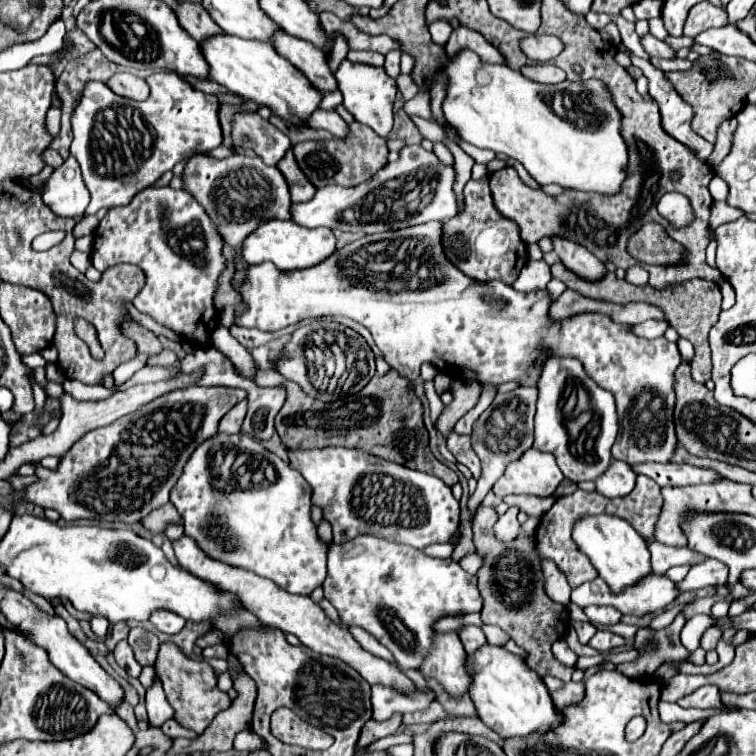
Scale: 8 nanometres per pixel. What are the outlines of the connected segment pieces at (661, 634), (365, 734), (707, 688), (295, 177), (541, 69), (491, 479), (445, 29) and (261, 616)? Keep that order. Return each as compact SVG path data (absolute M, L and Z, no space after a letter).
M680 612L668 628L638 628L634 636L634 648L638 650L638 658L634 662L620 664L618 672L630 678L650 678L664 662L688 658L690 652L680 644L680 630L684 626L684 620L684 614Z
M394 714L392 718L382 720L382 722L370 718L364 724L364 728L362 728L362 734L360 734L360 740L358 740L358 748L360 746L368 746L368 744L372 744L378 738L384 738L384 736L394 734L400 728L400 724L402 724L402 714Z
M705 685L692 692L692 694L688 694L686 698L680 698L678 704L682 708L718 708L720 691L714 685Z
M292 148L286 152L286 158L282 158L282 162L278 162L278 170L288 180L292 202L308 202L314 196L316 188L310 184L310 180L298 168L298 164L294 160L294 154L292 154Z
M540 64L540 66L524 66L524 70L520 70L526 78L536 80L540 84L558 84L560 80L566 78L566 74L552 64Z
M520 386L508 394L498 394L488 410L476 420L472 428L472 450L478 454L482 462L482 476L478 478L478 488L468 500L470 518L474 518L476 508L482 504L484 496L492 490L494 482L504 474L506 466L518 460L526 450L534 444L534 410L536 410L536 388L534 386Z
M436 20L430 24L430 34L432 34L432 40L440 46L444 46L452 34L452 24L446 22L446 20Z
M186 534L178 540L174 540L172 548L174 548L174 554L184 570L194 574L196 578L204 578L204 582L210 582L212 586L216 584L218 590L226 590L228 594L234 594L234 598L238 598L238 602L242 602L242 606L246 606L246 610L252 612L262 624L276 626L282 632L294 634L306 648L310 648L318 654L342 658L346 664L350 664L354 670L358 670L360 676L366 678L370 684L384 684L384 686L392 686L392 688L402 690L402 692L414 690L412 680L408 680L394 664L366 652L352 638L352 634L346 628L336 626L310 596L290 594L290 592L278 588L274 582L268 582L266 578L250 574L248 570L242 570L238 566L226 566L226 562L214 562L214 558L202 554L202 550L198 550L198 544Z

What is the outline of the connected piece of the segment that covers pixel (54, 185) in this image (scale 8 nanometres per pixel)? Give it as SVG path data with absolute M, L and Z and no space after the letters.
M72 156L46 180L42 200L54 214L72 218L80 218L84 214L90 194L82 182L80 166Z

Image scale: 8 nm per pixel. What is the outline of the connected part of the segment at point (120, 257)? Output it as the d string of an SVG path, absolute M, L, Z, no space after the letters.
M152 186L142 190L142 194L138 194L138 198L134 198L128 206L108 210L108 214L100 220L94 232L92 264L100 272L108 270L114 264L134 264L142 268L146 284L134 298L134 306L142 314L152 316L158 324L172 328L178 336L190 342L198 342L202 346L210 344L210 332L216 328L216 316L218 316L212 298L216 292L216 280L224 268L222 240L216 234L208 214L202 210L202 204L190 192L172 190L170 186L162 188Z

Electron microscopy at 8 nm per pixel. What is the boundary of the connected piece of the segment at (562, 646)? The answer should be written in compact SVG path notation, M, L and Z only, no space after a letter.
M558 640L558 642L552 644L552 654L556 656L558 662L562 662L566 666L574 666L576 660L578 660L578 656L568 648L568 644L564 640Z

